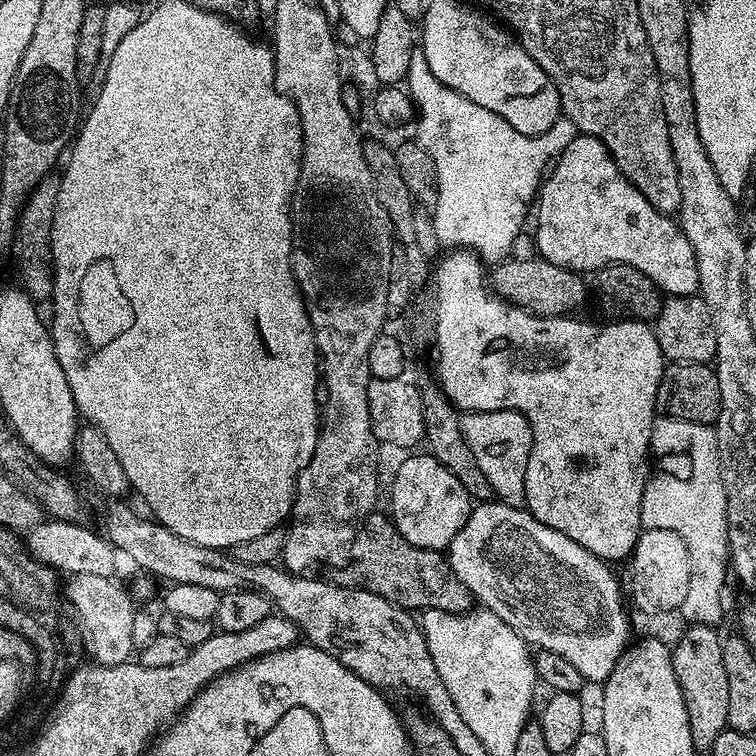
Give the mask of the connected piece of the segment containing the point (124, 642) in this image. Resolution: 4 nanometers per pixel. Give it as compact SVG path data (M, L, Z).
M75 574L72 576L76 584L73 585L72 599L76 600L77 608L83 619L84 637L87 637L88 649L91 649L91 659L98 664L122 664L129 659L132 652L132 635L136 632L136 612L132 609L133 597L111 576L98 574Z

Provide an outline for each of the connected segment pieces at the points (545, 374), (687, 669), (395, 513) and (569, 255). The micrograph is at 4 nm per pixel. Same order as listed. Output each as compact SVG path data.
M449 251L447 255L440 261L440 265L434 272L434 285L436 287L436 303L439 307L440 330L437 332L437 340L440 341L438 350L442 350L442 360L438 364L440 370L440 384L444 387L443 395L451 400L456 405L461 413L467 414L470 412L501 412L502 410L510 410L511 412L521 412L528 420L528 425L532 427L532 449L530 450L530 462L526 462L526 498L524 499L526 510L538 522L542 522L546 526L550 526L550 530L558 530L558 534L566 534L566 538L570 538L574 542L578 542L578 546L582 546L586 550L590 550L595 556L600 557L605 562L613 562L612 560L627 561L633 555L636 543L639 540L642 531L642 508L643 508L643 494L645 491L646 476L644 471L648 468L648 452L652 448L651 444L651 430L652 424L658 417L658 397L660 396L660 383L664 377L664 370L666 361L662 350L660 349L659 335L654 331L651 323L643 320L634 320L631 318L617 319L617 324L587 324L584 320L572 320L576 318L569 318L568 316L535 316L532 312L526 312L523 308L517 308L513 305L511 308L504 308L497 306L496 303L490 302L488 296L484 292L480 292L480 268L475 268L474 261L471 258L465 258L462 254L456 254Z
M706 624L688 626L684 637L672 648L674 674L684 691L684 700L688 704L690 734L697 749L711 749L713 742L728 727L730 710L730 682L726 678L724 661L724 640L715 632L715 627Z
M416 454L405 455L408 457L396 468L396 477L392 480L390 519L396 525L398 534L402 534L402 538L406 542L410 542L416 547L447 549L449 542L458 534L458 530L462 530L462 526L466 526L468 516L474 507L474 501L462 486L462 482L458 482L456 473L446 470L446 466L442 466L442 462L438 462L435 456L431 454L412 455Z
M578 134L570 142L570 146L566 146L560 153L558 159L551 165L550 171L547 173L546 179L540 185L538 193L538 207L534 212L534 220L536 216L536 232L534 231L535 251L539 253L543 259L550 261L554 266L562 266L569 268L572 272L581 274L595 273L597 270L606 267L608 264L629 264L638 270L642 270L642 274L646 274L656 283L661 293L668 296L690 296L697 291L698 277L696 274L696 255L690 246L690 242L686 238L686 234L680 229L679 223L671 215L659 212L652 203L649 202L636 188L636 185L621 172L619 165L613 160L608 147L598 138L593 136L585 136Z

